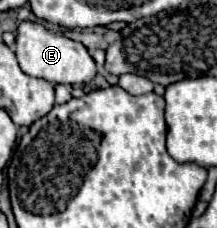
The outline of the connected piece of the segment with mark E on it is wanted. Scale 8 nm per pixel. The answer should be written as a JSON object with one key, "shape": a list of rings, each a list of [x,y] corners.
{"shape":[[[22,21],[18,25],[16,35],[16,57],[22,67],[22,71],[30,77],[42,77],[50,83],[64,83],[64,85],[84,85],[94,79],[96,75],[96,63],[88,55],[86,47],[82,43],[70,41],[68,37],[60,33],[50,33],[44,25]]]}

